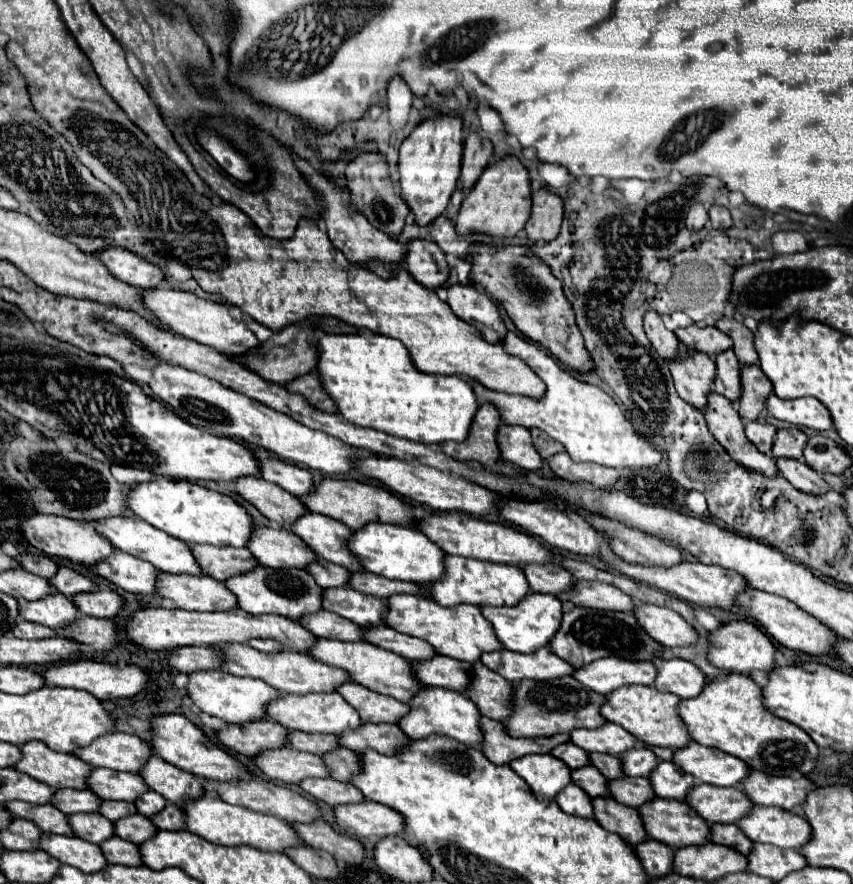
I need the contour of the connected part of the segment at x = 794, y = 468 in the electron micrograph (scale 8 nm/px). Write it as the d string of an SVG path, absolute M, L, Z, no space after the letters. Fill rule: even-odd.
M776 459L776 465L778 465L778 471L784 479L788 479L796 489L804 491L804 493L814 493L814 495L820 495L820 493L826 493L828 491L828 485L824 483L822 475L816 473L812 467L808 467L804 461L792 461L792 459Z

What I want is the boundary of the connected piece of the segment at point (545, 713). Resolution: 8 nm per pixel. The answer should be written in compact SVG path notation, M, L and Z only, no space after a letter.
M562 677L554 681L520 681L514 693L514 713L504 725L512 737L552 737L556 733L570 733L574 729L598 729L606 725L600 715L600 707L606 697L580 685L574 677Z

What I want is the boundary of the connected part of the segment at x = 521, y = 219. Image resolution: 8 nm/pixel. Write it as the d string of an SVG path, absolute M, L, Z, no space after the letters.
M506 155L500 161L488 165L472 189L466 191L460 213L456 217L456 229L460 235L470 231L484 231L496 237L516 235L528 221L532 209L532 189L526 167L518 157Z

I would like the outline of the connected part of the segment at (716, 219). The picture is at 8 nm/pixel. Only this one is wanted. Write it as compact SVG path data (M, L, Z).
M712 205L708 213L710 213L710 223L714 229L728 229L732 225L732 217L730 217L730 211L726 207Z

